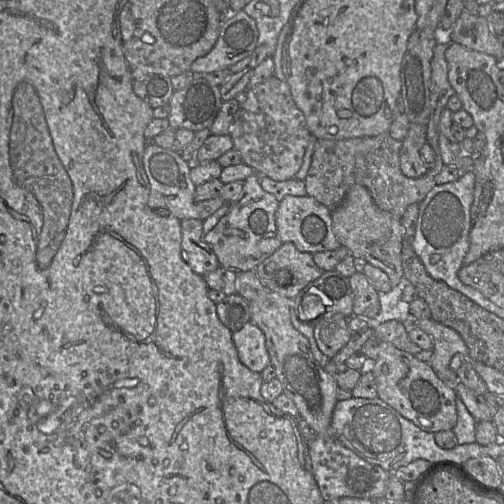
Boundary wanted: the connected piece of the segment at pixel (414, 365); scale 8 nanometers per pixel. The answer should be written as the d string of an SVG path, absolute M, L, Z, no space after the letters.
M383 342L378 358L367 370L371 370L375 378L377 397L417 427L433 434L454 428L457 422L457 394L437 377L428 362Z

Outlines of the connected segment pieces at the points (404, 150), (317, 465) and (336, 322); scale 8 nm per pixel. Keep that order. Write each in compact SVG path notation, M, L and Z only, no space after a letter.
M410 123L408 133L402 141L400 169L408 178L422 177L428 170L420 156L420 149L426 143L426 126Z
M316 435L308 441L308 454L312 474L325 502L334 503L343 497L372 500L383 497L391 473L366 462L333 436Z
M327 313L314 320L314 338L319 350L328 359L335 356L350 340L347 318L341 314Z

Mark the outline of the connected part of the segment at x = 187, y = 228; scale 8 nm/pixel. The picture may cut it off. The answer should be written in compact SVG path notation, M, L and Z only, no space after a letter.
M197 219L180 221L182 257L190 268L203 277L220 267L214 251L203 239L203 221Z

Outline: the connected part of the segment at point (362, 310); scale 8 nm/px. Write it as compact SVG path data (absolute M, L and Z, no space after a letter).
M356 272L349 281L354 293L353 314L374 319L380 312L380 293L361 272Z

